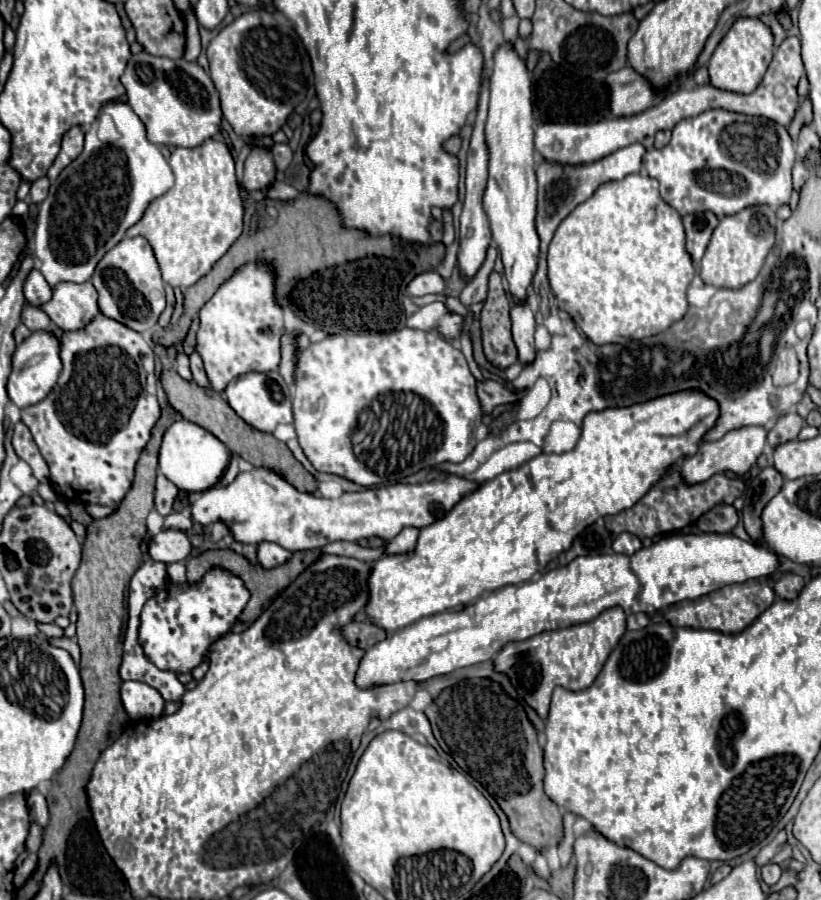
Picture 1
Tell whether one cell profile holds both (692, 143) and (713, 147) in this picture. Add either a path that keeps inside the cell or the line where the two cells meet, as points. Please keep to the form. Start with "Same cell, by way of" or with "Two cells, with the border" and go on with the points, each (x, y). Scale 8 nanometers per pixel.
Same cell, by way of (703, 143)

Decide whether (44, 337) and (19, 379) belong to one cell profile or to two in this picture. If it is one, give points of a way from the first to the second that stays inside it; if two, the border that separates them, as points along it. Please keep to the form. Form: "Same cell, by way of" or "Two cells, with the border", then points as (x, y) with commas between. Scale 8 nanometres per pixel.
Same cell, by way of (53, 357), (26, 375)

